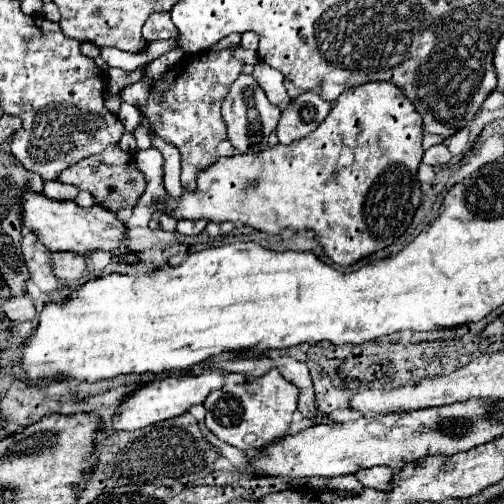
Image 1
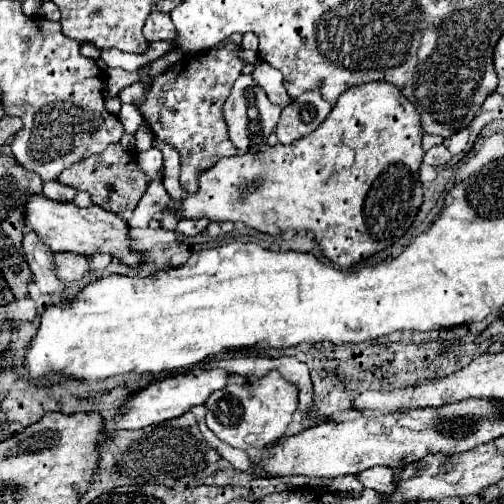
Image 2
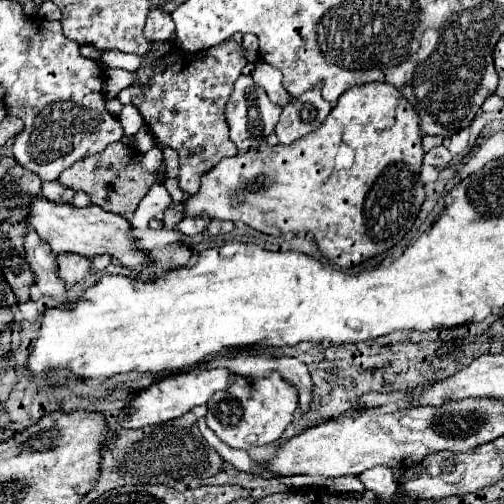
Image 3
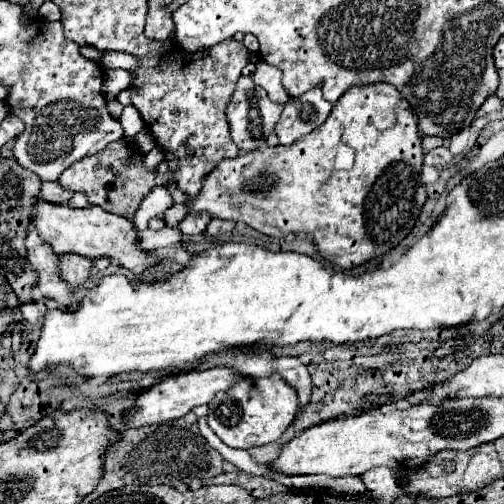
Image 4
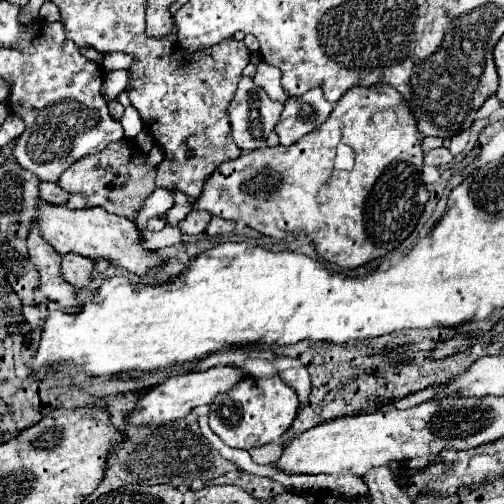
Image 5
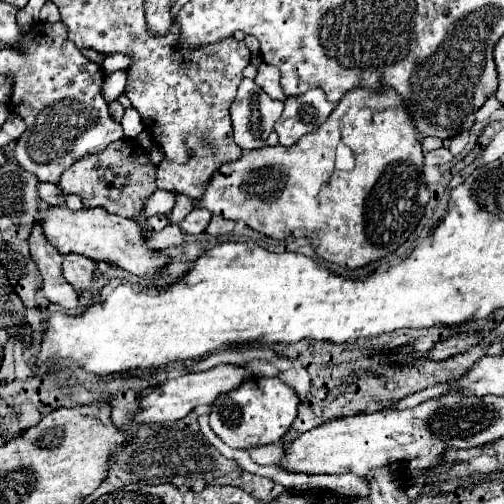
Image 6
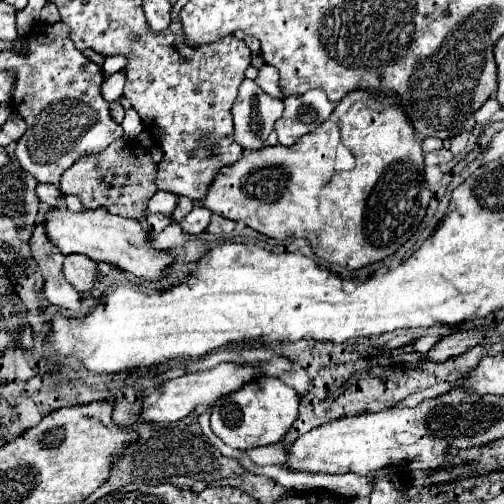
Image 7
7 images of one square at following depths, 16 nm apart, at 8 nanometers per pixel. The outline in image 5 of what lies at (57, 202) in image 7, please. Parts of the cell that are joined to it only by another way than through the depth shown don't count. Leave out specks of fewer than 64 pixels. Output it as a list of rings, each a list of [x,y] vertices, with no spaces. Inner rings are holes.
[[[42,182],[40,184],[40,198],[48,204],[66,204],[70,196],[72,194],[66,192],[64,188],[60,188],[60,184],[56,184],[56,182]]]

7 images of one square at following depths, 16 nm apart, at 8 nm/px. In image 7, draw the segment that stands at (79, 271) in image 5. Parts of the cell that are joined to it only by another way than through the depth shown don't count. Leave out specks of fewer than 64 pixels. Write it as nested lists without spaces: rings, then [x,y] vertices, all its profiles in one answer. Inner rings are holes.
[[[68,254],[64,262],[64,276],[78,292],[88,292],[96,280],[96,262],[80,254]]]

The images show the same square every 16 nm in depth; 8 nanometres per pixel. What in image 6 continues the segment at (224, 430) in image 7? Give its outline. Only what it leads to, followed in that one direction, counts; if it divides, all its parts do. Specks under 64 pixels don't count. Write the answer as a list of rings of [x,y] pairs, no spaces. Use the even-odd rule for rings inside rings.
[[[278,376],[248,378],[232,392],[220,394],[210,404],[210,428],[230,448],[250,450],[254,446],[278,442],[282,434],[292,426],[298,414],[298,404],[300,400],[296,390],[286,386]]]

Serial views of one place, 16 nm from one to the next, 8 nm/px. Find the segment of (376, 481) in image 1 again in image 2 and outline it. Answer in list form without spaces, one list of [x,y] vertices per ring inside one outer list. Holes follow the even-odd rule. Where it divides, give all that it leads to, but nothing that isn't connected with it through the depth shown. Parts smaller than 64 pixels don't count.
[[[376,466],[376,468],[370,468],[370,470],[364,470],[364,472],[358,472],[356,478],[366,486],[366,488],[372,488],[380,494],[390,494],[394,490],[394,484],[392,484],[392,478],[394,478],[394,472],[386,466]]]

